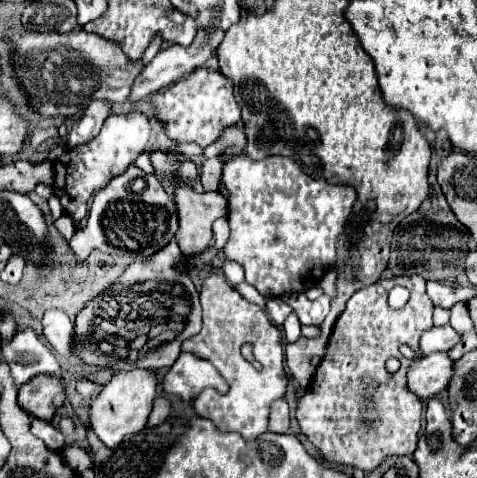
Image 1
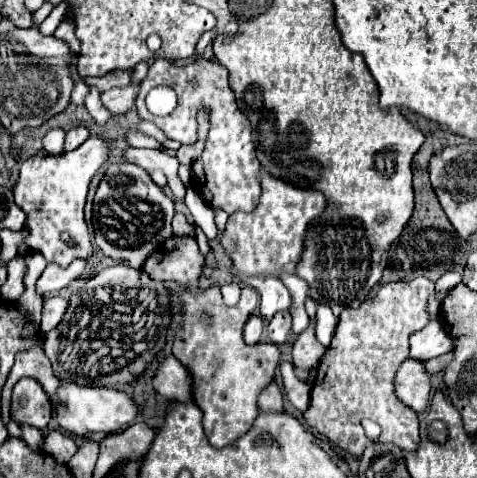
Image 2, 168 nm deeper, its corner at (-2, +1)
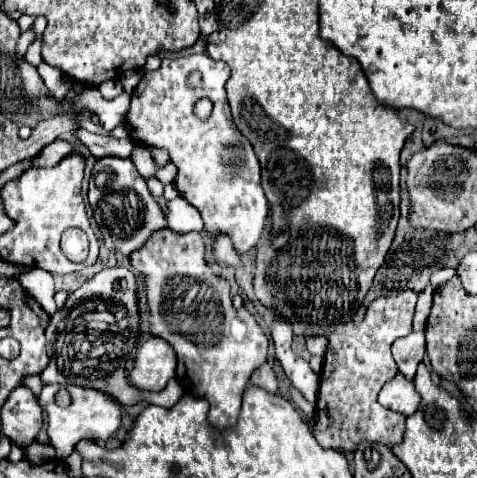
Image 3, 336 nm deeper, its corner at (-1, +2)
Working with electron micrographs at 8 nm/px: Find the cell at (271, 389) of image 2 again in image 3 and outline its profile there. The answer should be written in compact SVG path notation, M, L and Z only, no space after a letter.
M262 365L262 367L258 367L258 369L254 371L254 375L252 375L250 383L252 383L252 385L256 385L256 387L266 389L268 393L276 393L276 391L278 391L276 375L274 375L274 371L272 371L272 367L270 367L270 365Z

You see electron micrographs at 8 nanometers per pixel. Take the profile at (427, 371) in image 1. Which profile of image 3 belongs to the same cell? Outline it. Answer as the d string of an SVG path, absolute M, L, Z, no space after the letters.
M396 373L394 379L390 379L378 393L378 403L392 409L392 411L398 411L398 413L404 413L406 417L412 415L418 405L420 405L420 393L416 391L414 387L414 381L406 379L402 373Z

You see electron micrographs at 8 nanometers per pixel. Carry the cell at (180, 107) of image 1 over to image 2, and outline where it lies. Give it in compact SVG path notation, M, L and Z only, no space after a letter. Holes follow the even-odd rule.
M157 58L149 68L147 78L141 84L141 92L137 96L137 114L143 120L155 122L169 140L177 140L181 144L195 144L197 142L197 108L199 104L209 104L211 108L211 130L205 140L205 148L201 156L195 158L191 164L193 172L193 186L199 190L201 198L213 208L221 208L227 214L233 212L253 212L259 204L261 196L261 164L255 156L255 144L251 136L251 124L239 110L233 92L229 90L229 72L215 60L197 58L191 64L191 76L185 68L175 66L165 58ZM167 84L177 92L179 104L169 116L153 116L145 106L145 96L151 88Z

